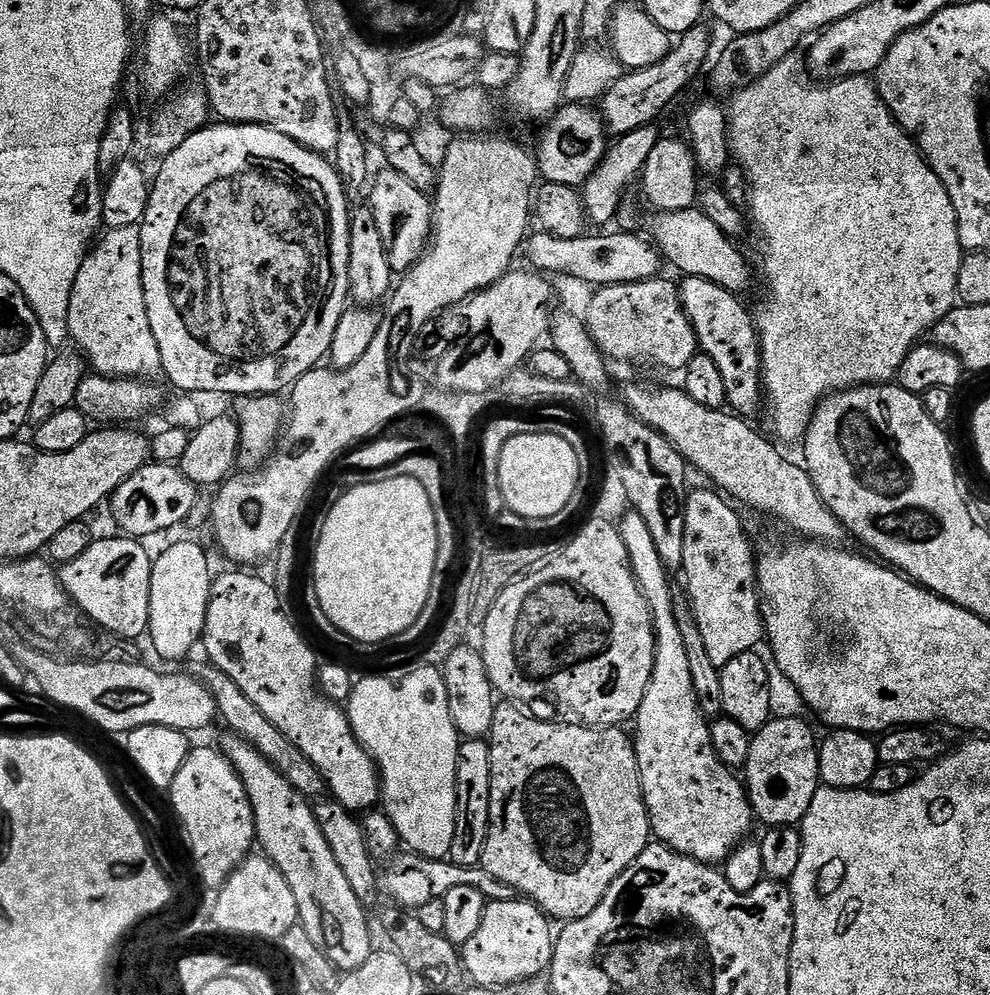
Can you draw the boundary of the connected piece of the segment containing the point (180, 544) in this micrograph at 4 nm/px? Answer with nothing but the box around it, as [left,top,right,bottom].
[148,540,213,662]

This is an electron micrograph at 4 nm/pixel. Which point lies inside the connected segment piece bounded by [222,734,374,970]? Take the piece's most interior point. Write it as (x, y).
(287, 832)

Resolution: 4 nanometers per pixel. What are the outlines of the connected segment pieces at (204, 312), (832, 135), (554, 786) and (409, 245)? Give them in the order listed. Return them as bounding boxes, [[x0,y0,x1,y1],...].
[[138,122,350,398],[728,63,966,444],[479,702,653,922],[370,170,432,274]]

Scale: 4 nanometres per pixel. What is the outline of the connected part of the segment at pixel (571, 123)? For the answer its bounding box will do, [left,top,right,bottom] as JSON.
[538,104,610,188]

